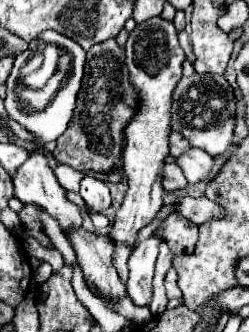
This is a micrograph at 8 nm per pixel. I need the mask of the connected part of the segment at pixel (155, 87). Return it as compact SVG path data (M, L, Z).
M153 17L153 19L149 19L149 21L145 21L145 23L141 23L141 25L137 25L135 27L135 31L133 33L129 33L129 39L127 39L127 45L125 45L125 53L127 53L127 67L129 67L129 73L131 73L131 81L133 81L133 85L139 89L139 93L141 93L141 105L139 105L139 109L137 109L137 113L135 113L135 117L133 117L133 121L129 123L129 127L125 129L125 141L127 141L127 145L125 145L125 173L127 173L127 177L129 177L129 191L127 191L127 195L125 195L125 201L123 201L123 205L119 207L119 211L115 213L115 221L113 221L113 227L111 227L111 231L109 231L109 241L113 243L113 247L115 247L115 251L113 251L113 267L117 269L117 273L119 273L119 279L123 281L123 285L125 285L125 281L127 281L127 259L129 259L129 255L131 255L131 251L135 249L135 245L137 245L137 233L143 229L143 227L147 227L151 221L153 221L153 217L159 213L159 209L163 207L163 187L161 187L161 181L163 181L163 177L161 177L161 171L163 171L163 165L165 165L165 159L167 159L167 153L169 153L169 147L167 147L167 139L169 139L169 133L171 133L171 95L173 95L173 89L175 89L175 85L177 85L177 81L181 79L181 65L183 65L183 61L185 61L185 53L183 53L183 49L179 47L179 41L177 41L177 33L175 33L175 27L173 27L173 23L171 21L163 21L161 17Z

